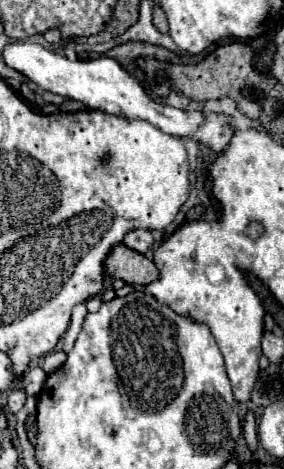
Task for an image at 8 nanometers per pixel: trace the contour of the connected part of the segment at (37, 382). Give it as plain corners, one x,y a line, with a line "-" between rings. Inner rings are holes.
32,366
32,370
28,370
28,374
22,376
22,380
28,380
24,382
24,392
28,396
36,396
42,388
44,388
44,380
46,380
46,372
40,368
40,366

